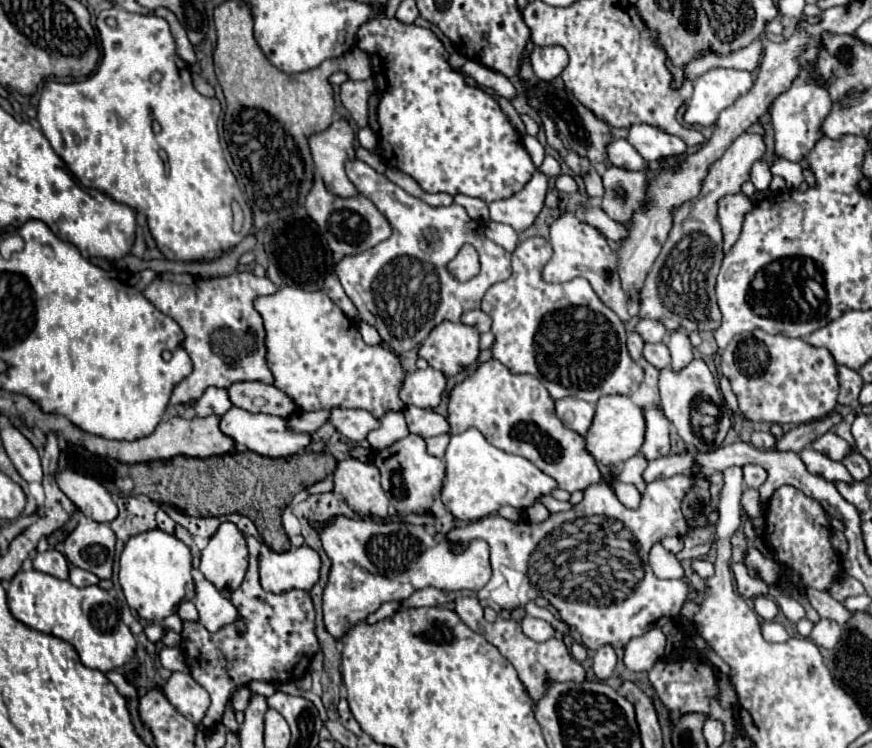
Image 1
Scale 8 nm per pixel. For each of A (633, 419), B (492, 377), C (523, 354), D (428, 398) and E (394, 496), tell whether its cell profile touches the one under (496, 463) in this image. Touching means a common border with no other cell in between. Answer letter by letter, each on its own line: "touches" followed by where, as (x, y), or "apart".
A: apart
B: touches (509, 453)
C: apart
D: apart
E: touches (444, 478)

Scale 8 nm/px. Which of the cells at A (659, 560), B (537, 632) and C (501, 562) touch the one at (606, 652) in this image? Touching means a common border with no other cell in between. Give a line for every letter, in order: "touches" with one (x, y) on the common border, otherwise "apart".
A: apart
B: apart
C: touches (605, 645)

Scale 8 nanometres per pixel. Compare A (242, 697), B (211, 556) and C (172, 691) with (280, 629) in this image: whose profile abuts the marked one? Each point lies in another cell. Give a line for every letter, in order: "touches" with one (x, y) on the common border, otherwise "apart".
A: touches (236, 689)
B: touches (247, 553)
C: touches (208, 695)

